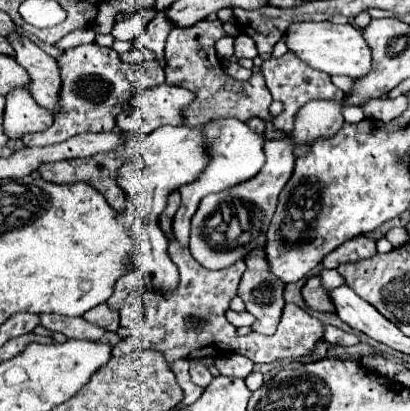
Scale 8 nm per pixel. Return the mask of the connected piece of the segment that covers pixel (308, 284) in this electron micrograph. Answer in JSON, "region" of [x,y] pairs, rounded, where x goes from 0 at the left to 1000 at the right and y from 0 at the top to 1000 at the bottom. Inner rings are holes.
{"region":[[[754,672],[754,676],[744,681],[744,696],[734,701],[734,720],[739,720],[744,740],[749,740],[759,754],[812,759],[812,735],[802,730],[798,706],[788,706],[788,701],[773,691],[773,676],[768,676],[768,672]]]}

